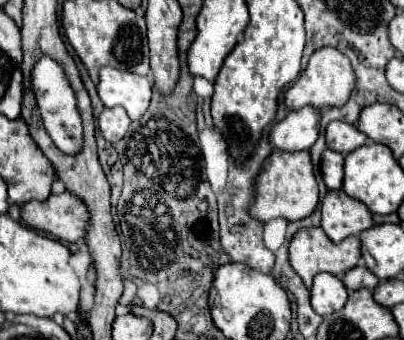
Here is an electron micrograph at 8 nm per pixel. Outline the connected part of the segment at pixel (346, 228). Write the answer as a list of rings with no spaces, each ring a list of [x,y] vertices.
[[[343,189],[327,191],[321,203],[321,227],[333,243],[359,235],[371,225],[373,215],[361,201],[353,201]]]

